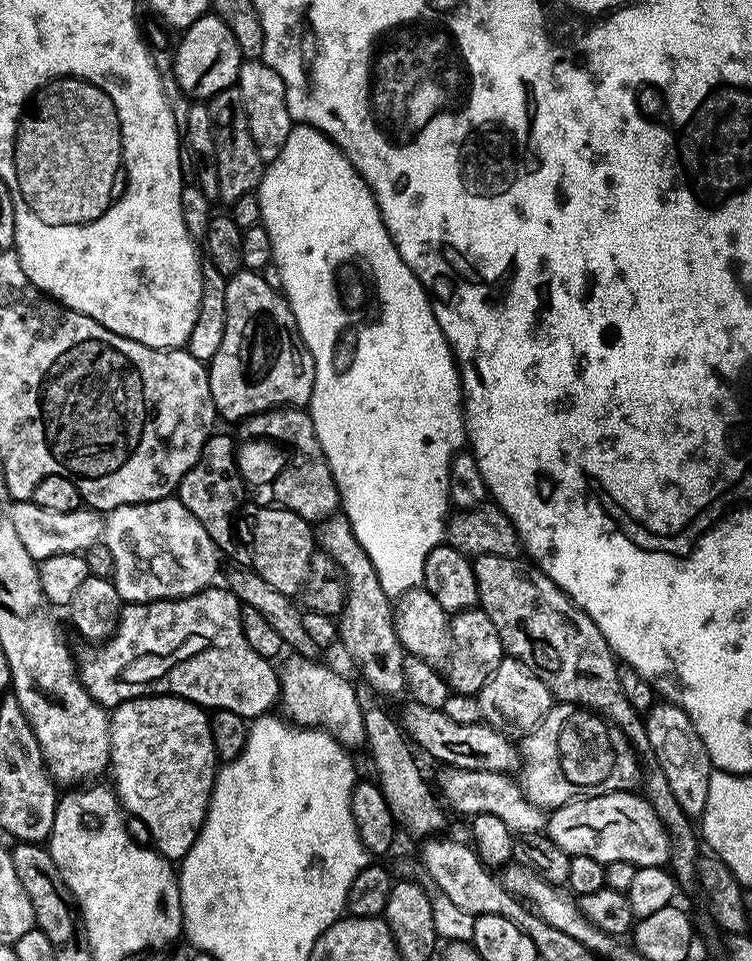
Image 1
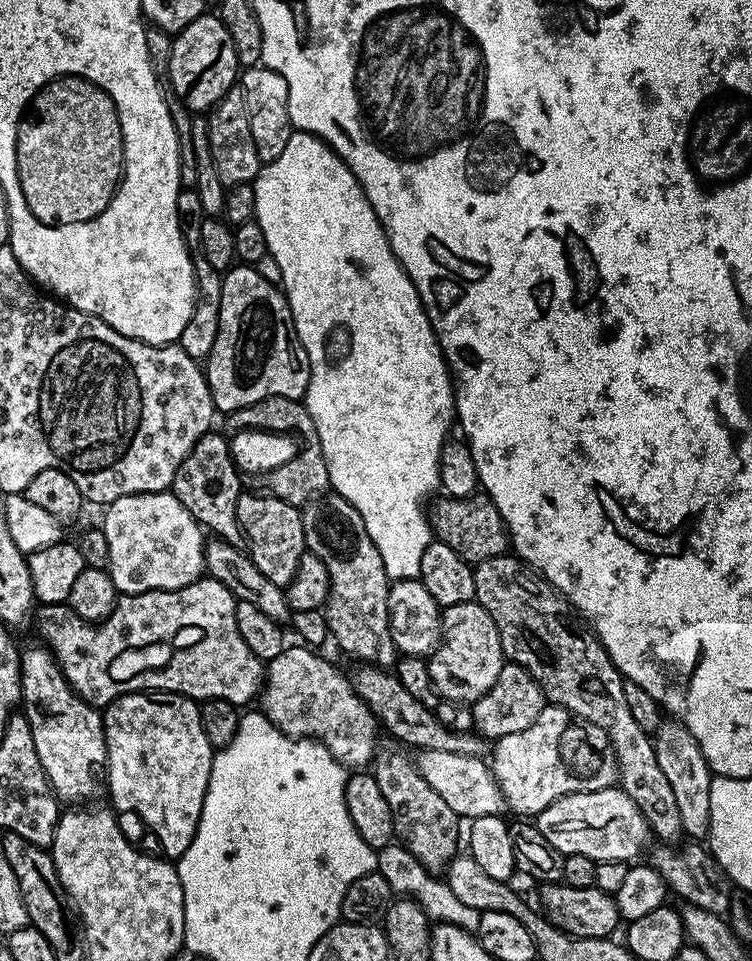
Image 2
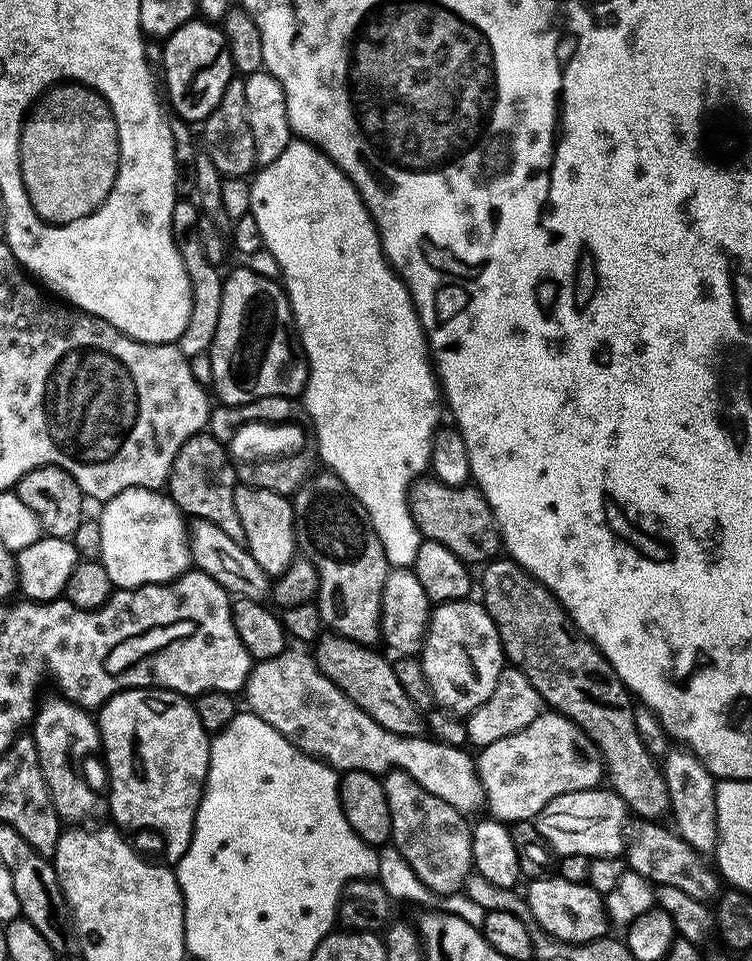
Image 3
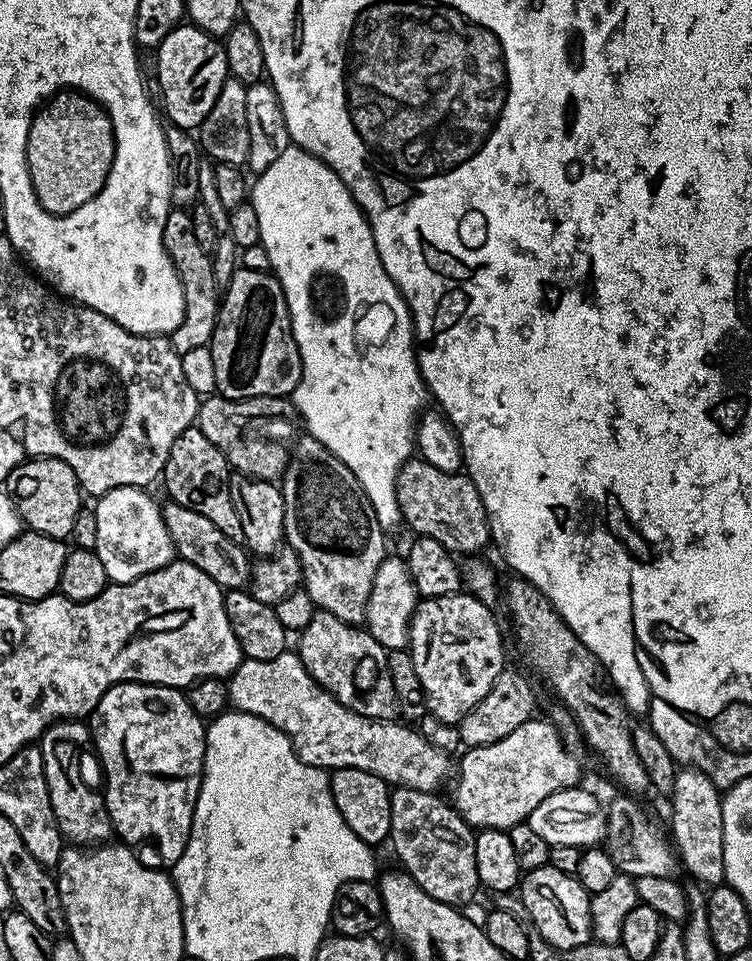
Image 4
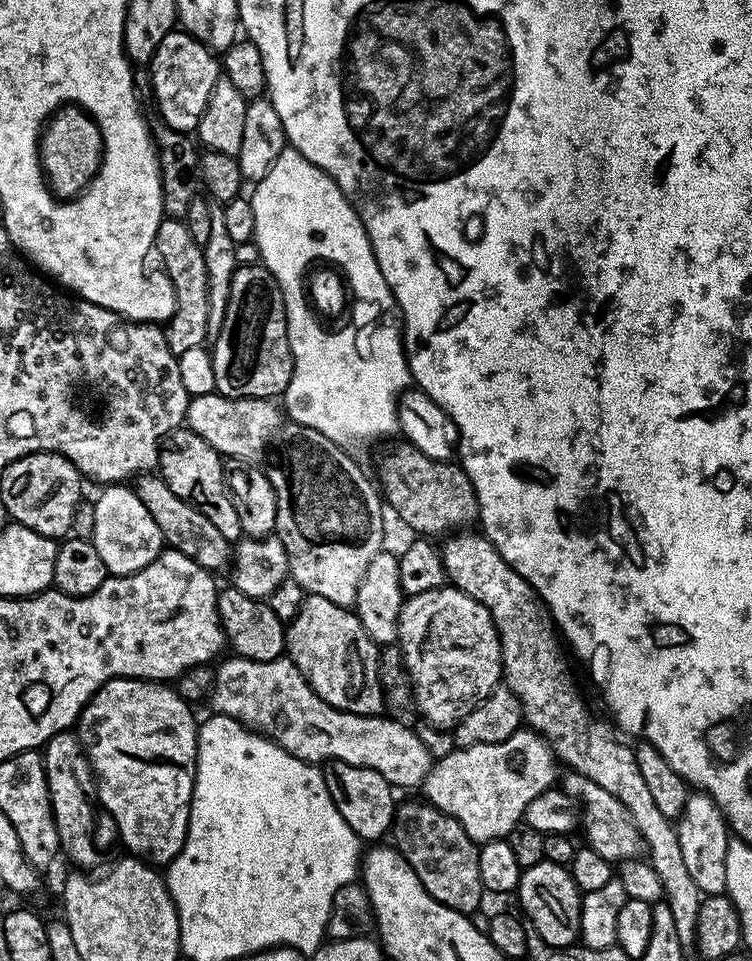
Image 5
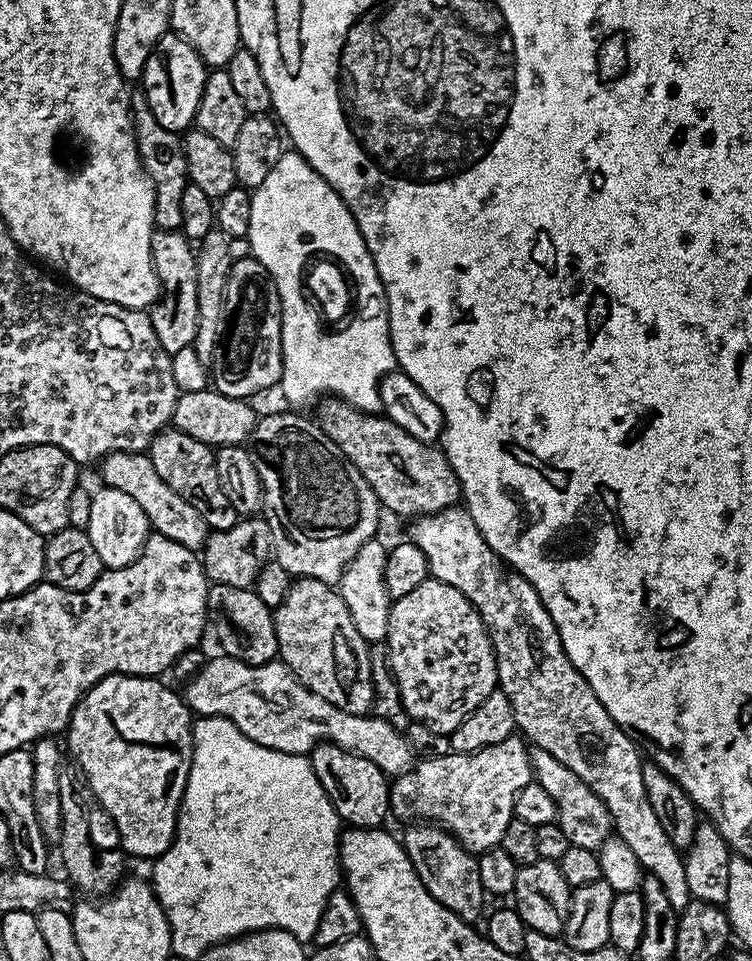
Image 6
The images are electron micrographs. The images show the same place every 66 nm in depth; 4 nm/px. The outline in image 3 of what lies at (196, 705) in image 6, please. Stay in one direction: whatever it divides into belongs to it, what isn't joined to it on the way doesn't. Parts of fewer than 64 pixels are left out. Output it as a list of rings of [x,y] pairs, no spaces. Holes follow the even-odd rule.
[[[286,650],[269,660],[258,660],[253,663],[252,673],[248,676],[242,689],[242,696],[248,699],[247,711],[262,718],[262,722],[274,726],[274,730],[278,730],[278,734],[282,734],[294,747],[305,752],[307,756],[315,756],[341,773],[383,774],[397,768],[410,774],[410,778],[414,778],[414,782],[418,782],[418,786],[422,786],[422,790],[430,790],[430,794],[434,794],[434,798],[442,798],[442,802],[450,802],[450,806],[454,806],[454,810],[471,814],[471,812],[485,807],[486,797],[482,782],[476,773],[476,761],[471,755],[467,756],[464,748],[446,746],[427,735],[403,736],[386,730],[381,724],[374,722],[374,718],[370,718],[370,714],[366,714],[358,705],[350,702],[350,698],[346,698],[346,694],[342,694],[339,686],[330,682],[330,678],[326,678],[326,674],[322,674],[322,670],[309,653],[307,656],[304,652],[292,651]]]

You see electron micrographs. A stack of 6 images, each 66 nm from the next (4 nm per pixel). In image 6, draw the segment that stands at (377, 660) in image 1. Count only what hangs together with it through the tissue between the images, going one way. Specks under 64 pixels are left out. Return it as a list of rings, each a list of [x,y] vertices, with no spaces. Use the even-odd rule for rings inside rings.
[[[292,410],[283,411],[273,416],[261,415],[250,437],[250,451],[256,457],[258,478],[262,478],[264,491],[262,519],[270,526],[274,559],[286,566],[291,576],[305,576],[335,585],[354,554],[377,535],[376,527],[382,515],[380,499],[315,419],[307,420],[304,417],[307,415]]]

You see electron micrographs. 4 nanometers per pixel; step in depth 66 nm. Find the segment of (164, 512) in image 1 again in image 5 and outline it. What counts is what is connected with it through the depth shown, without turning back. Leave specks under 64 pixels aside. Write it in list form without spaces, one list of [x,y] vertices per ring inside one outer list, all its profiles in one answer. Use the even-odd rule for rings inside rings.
[[[123,483],[107,485],[100,497],[95,497],[94,503],[94,534],[92,545],[98,550],[106,570],[113,576],[134,574],[146,566],[165,547],[162,530],[158,530],[158,522],[150,518],[150,510],[138,498],[138,494],[131,487]]]

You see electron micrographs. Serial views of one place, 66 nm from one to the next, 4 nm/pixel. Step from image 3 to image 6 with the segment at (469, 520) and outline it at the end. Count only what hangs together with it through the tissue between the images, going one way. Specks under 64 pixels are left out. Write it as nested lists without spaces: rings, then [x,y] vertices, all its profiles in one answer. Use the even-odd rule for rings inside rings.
[[[339,398],[321,399],[318,404],[319,408],[320,429],[336,443],[338,450],[342,450],[344,457],[357,468],[362,478],[366,478],[366,482],[380,499],[381,509],[388,511],[389,508],[390,511],[397,512],[400,516],[415,518],[454,508],[461,503],[460,480],[454,474],[448,459],[444,457],[443,451],[436,444],[422,442],[414,438],[414,434],[406,434],[406,430],[402,430],[402,426],[398,426],[393,420],[380,414],[361,412],[353,404],[346,404]]]

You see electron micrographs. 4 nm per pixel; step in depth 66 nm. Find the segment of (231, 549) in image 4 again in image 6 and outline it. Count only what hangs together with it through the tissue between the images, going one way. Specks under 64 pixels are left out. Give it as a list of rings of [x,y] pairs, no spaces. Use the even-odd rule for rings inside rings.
[[[112,452],[99,461],[99,468],[100,476],[104,479],[101,481],[107,487],[130,494],[130,498],[142,506],[142,514],[146,514],[152,532],[161,532],[166,538],[187,548],[203,549],[210,529],[202,514],[198,514],[198,510],[194,510],[194,506],[190,506],[182,494],[174,494],[174,490],[170,490],[170,486],[158,478],[158,470],[154,470],[152,459],[144,452]]]

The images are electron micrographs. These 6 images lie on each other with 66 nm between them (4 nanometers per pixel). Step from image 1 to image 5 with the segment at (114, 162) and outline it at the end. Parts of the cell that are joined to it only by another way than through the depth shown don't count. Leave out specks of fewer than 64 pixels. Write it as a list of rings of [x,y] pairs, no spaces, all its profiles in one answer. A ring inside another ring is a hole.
[[[66,104],[48,117],[38,143],[40,167],[48,187],[60,198],[79,197],[96,177],[104,158],[104,139],[95,120],[84,109]]]

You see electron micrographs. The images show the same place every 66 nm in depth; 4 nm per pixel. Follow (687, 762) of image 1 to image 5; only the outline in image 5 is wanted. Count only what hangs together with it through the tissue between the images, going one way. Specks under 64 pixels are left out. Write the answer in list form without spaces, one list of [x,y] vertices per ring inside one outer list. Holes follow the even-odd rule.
[[[693,791],[682,810],[676,824],[678,846],[682,846],[682,859],[686,861],[686,871],[694,878],[698,890],[704,896],[722,896],[728,891],[726,886],[726,850],[730,839],[727,820],[720,807],[708,797],[707,792]]]

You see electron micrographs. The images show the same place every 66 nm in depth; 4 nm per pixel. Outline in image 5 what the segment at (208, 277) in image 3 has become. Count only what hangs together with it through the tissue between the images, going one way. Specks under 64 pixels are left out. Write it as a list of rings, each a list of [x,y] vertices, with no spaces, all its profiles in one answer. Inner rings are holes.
[[[163,219],[156,231],[154,245],[155,255],[160,255],[164,263],[167,283],[171,284],[176,295],[176,309],[166,322],[164,337],[168,348],[177,358],[184,358],[187,352],[192,352],[208,335],[208,291],[206,290],[206,260],[204,249],[198,242],[194,242],[194,234],[190,234],[184,220]]]

